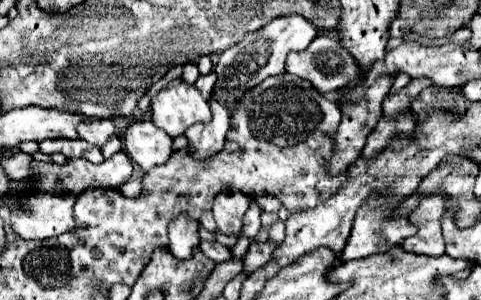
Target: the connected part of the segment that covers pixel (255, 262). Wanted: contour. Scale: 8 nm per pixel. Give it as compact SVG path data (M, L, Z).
M252 241L246 257L242 259L242 263L244 263L244 273L250 275L250 273L254 273L256 269L264 267L264 265L272 259L276 247L278 247L278 245L276 245L274 241L264 241L264 243Z

